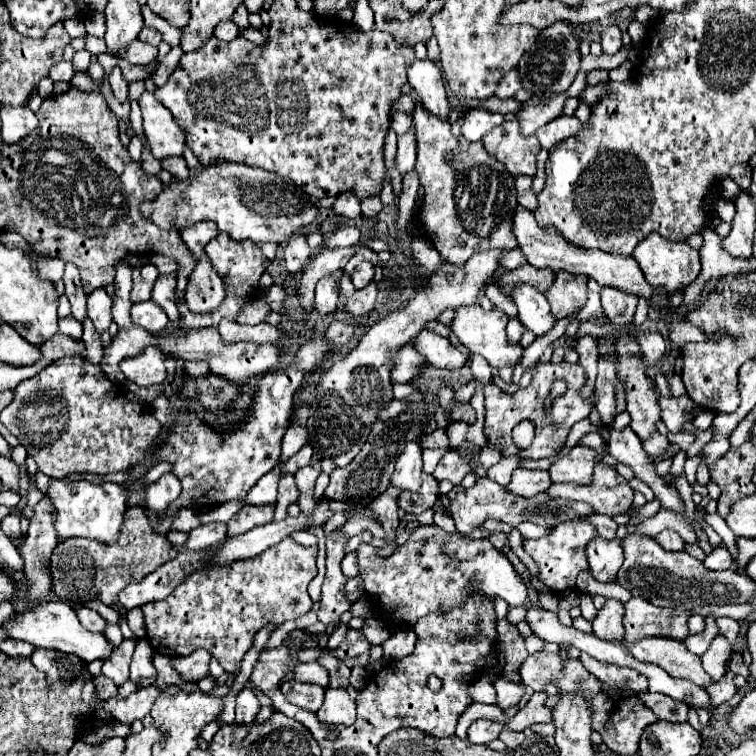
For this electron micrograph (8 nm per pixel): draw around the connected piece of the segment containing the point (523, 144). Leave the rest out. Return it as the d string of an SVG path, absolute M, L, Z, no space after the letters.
M506 121L498 129L492 129L482 137L484 149L496 159L502 161L510 175L536 175L536 155L540 143L534 135L522 137L518 121Z

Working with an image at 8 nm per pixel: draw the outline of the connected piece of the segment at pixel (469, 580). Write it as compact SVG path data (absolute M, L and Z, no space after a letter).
M420 525L414 529L410 539L396 549L396 553L392 557L380 559L374 551L376 549L372 545L362 543L358 547L358 567L360 567L360 577L364 579L366 593L374 597L374 607L376 607L378 615L382 615L384 619L404 623L404 625L414 625L418 619L422 619L424 615L428 615L432 611L440 611L440 609L450 611L458 605L464 605L468 589L482 591L490 599L500 595L510 607L518 607L518 605L528 607L526 621L540 639L544 639L548 643L558 643L558 645L572 643L574 647L578 647L580 651L584 651L588 655L594 653L592 657L598 661L612 663L618 667L636 669L648 677L650 693L664 693L676 701L686 701L696 709L708 707L708 693L702 687L698 687L690 681L674 679L658 665L638 661L636 657L632 657L628 653L628 649L622 643L600 641L594 635L578 631L576 627L566 627L558 621L558 617L554 613L542 609L540 605L534 605L528 599L526 587L518 579L512 563L488 539L474 541L460 533L450 535L436 525L430 525L430 527Z

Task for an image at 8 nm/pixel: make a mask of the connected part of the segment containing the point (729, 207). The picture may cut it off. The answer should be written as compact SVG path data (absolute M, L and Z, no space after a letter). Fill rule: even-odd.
M720 199L720 201L716 203L716 211L718 211L720 219L722 219L722 221L728 221L728 223L734 219L734 213L736 213L734 203L732 203L732 201L726 201L726 199Z

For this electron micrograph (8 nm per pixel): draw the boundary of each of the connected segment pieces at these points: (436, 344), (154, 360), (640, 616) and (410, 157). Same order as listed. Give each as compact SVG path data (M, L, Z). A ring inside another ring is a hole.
M420 331L420 335L414 339L416 351L422 353L430 365L442 367L442 369L460 369L468 363L468 357L460 353L448 337L434 335L430 331Z
M146 347L146 351L140 357L124 359L120 363L120 371L124 377L136 385L156 385L166 379L166 367L164 367L164 353L156 347Z
M632 597L624 605L624 639L634 643L642 637L670 637L684 641L688 633L690 611L684 607L656 607L642 597Z
M410 129L406 135L398 135L396 167L404 175L414 169L414 161L416 161L416 137L414 137L414 129Z

